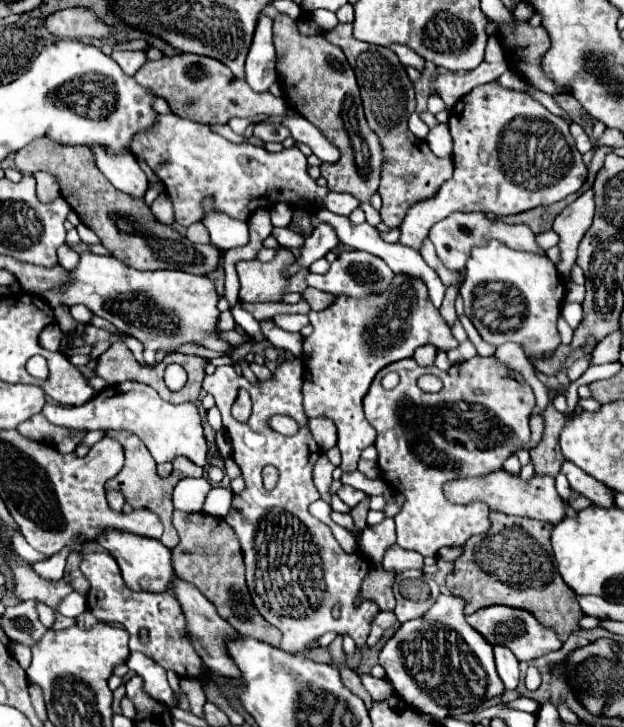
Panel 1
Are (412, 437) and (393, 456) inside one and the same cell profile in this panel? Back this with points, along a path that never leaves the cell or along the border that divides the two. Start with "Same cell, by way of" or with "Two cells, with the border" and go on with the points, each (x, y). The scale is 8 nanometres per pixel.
Same cell, by way of (401, 440), (399, 453)

